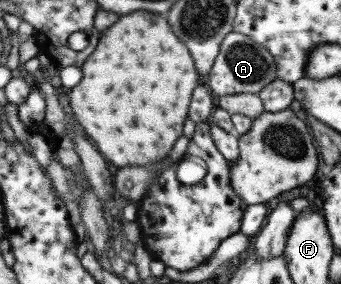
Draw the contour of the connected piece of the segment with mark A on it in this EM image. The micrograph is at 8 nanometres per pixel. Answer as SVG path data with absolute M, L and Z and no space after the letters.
M231 32L223 41L222 51L211 71L211 77L206 83L214 96L239 95L251 92L261 93L269 84L278 79L278 64L271 52L265 46L257 44L241 32Z

